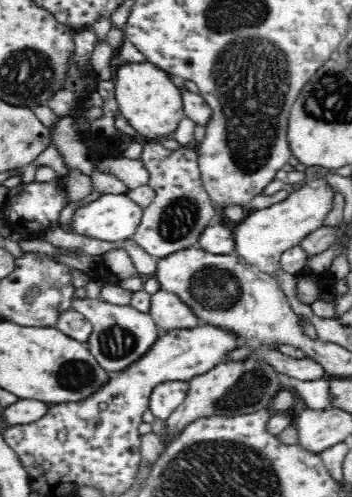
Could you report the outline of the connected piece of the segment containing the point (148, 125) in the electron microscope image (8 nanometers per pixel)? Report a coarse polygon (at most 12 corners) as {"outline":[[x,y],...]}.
{"outline":[[147,60],[113,70],[115,98],[147,138],[174,133],[181,90]]}

